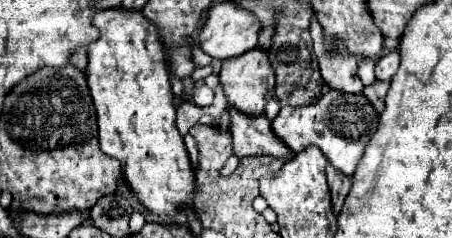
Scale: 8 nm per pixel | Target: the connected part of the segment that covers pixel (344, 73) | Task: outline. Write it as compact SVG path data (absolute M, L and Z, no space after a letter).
M312 17L310 33L314 39L314 51L320 63L320 75L326 87L334 91L342 91L342 93L362 95L364 85L356 73L358 63L354 63L354 59L342 59L342 55L326 55L326 49L322 43L322 29L318 27L318 21L314 17Z

